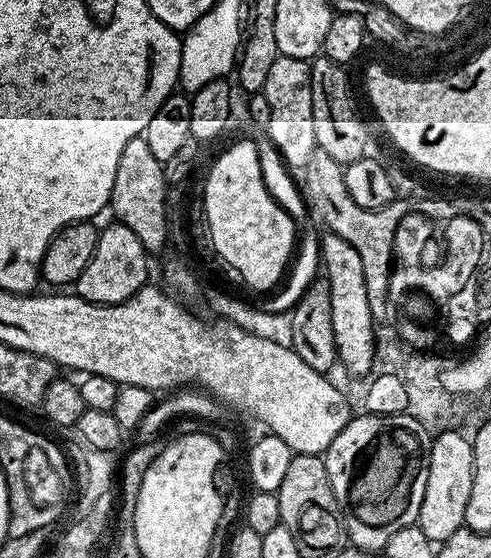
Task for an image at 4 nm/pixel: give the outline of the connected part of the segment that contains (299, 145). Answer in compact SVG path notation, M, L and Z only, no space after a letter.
M279 55L274 66L270 66L270 74L266 78L263 90L266 102L270 102L270 122L266 125L267 139L277 152L280 159L292 170L303 170L310 162L310 158L318 151L314 138L314 114L312 113L312 69L309 61Z

